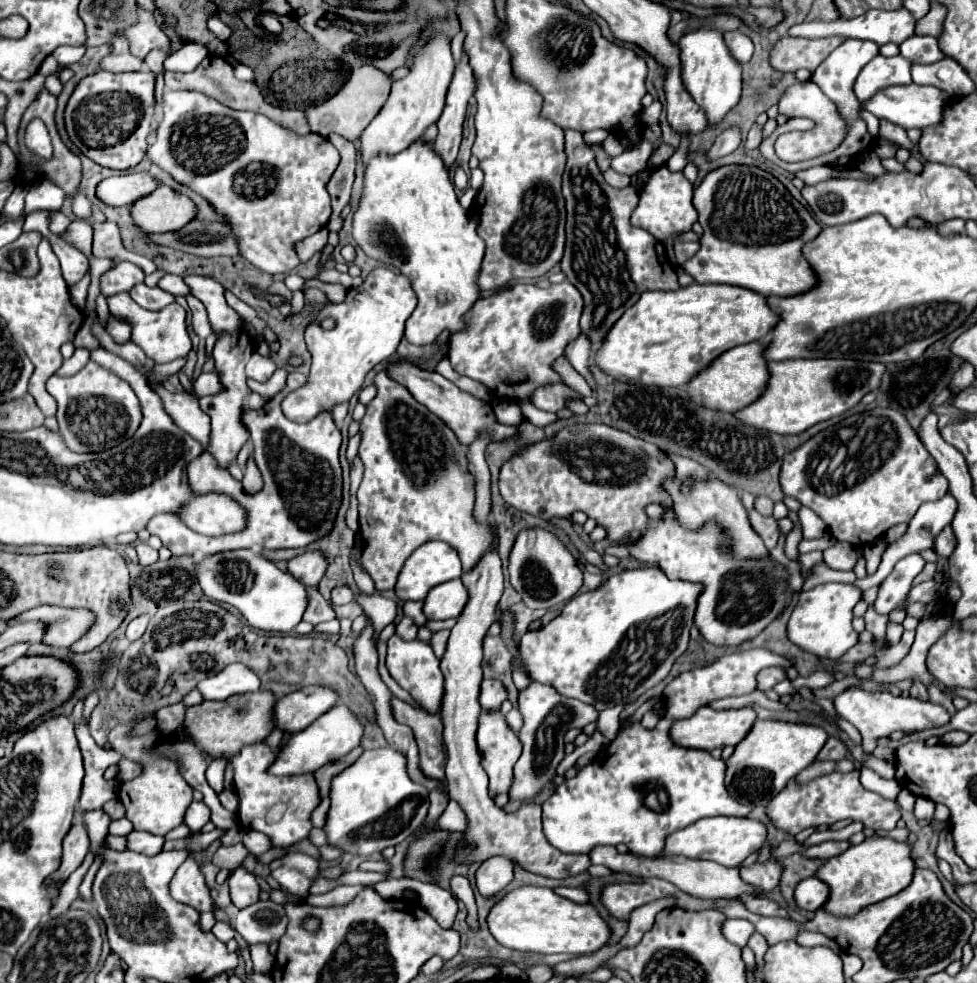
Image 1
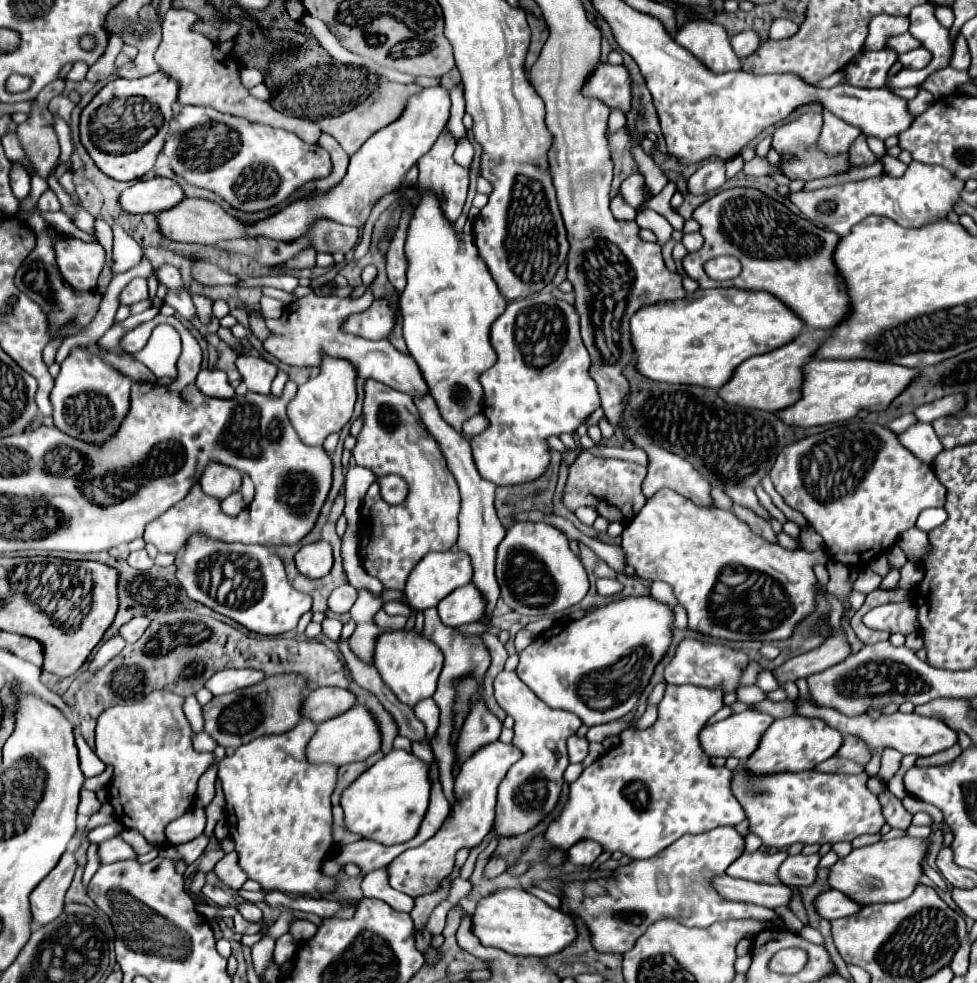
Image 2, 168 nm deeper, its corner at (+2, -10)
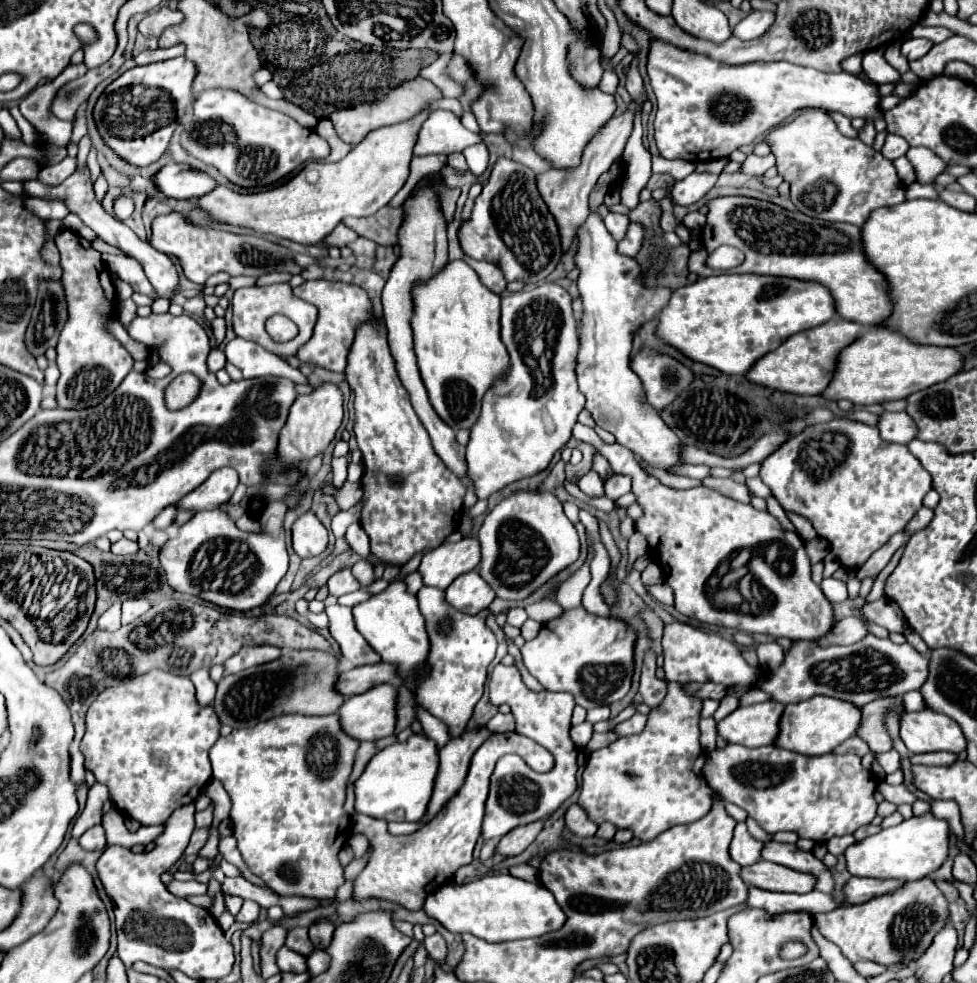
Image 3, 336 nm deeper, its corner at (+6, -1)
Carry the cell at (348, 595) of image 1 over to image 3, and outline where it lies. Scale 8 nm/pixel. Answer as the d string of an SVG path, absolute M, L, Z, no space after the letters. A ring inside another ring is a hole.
M343 567L337 573L333 573L329 577L329 581L327 581L327 587L329 587L329 593L333 597L341 597L345 593L351 593L351 591L361 589L361 585L357 583L357 579L351 573L351 567Z

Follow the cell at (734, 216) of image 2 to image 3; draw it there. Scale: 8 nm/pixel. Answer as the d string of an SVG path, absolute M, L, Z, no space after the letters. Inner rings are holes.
M719 197L709 203L709 213L707 213L707 223L701 229L701 243L705 249L691 253L689 259L689 271L707 277L711 275L711 269L707 267L707 257L721 245L731 245L737 247L745 253L745 261L737 273L763 273L763 275L777 275L777 277L795 277L795 279L815 279L823 283L825 287L831 289L831 295L837 303L837 313L843 319L861 323L865 327L871 325L883 325L891 313L893 313L893 303L889 299L889 283L885 275L871 265L871 261L865 255L863 247L863 235L861 227L849 225L849 223L829 223L823 219L813 219L803 213L791 213L775 203L769 201L759 201L751 197Z

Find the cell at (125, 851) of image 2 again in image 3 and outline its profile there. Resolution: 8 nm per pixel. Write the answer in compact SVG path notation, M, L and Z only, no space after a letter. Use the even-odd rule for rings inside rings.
M93 825L89 831L85 831L81 837L79 837L79 843L83 849L103 849L105 847L105 829L101 825Z

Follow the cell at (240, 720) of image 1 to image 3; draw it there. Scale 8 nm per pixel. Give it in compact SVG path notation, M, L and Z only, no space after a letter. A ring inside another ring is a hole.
M285 651L275 661L245 669L237 675L225 675L219 681L213 707L221 723L233 729L253 727L259 721L287 713L331 715L347 699L335 689L337 667L337 657L327 651Z

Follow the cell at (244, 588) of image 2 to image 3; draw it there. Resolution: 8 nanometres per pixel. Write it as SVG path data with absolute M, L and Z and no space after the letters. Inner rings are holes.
M283 501L267 503L261 513L261 533L237 529L233 519L221 509L193 515L159 551L167 583L179 593L195 595L233 611L249 611L263 605L287 573L287 549L283 541L285 511L287 505Z

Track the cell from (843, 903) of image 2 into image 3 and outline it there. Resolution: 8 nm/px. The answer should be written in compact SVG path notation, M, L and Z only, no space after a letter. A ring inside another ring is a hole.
M851 877L849 883L845 885L845 903L849 905L865 903L889 891L897 891L897 887L903 887L903 885L905 883L893 883L891 879Z

